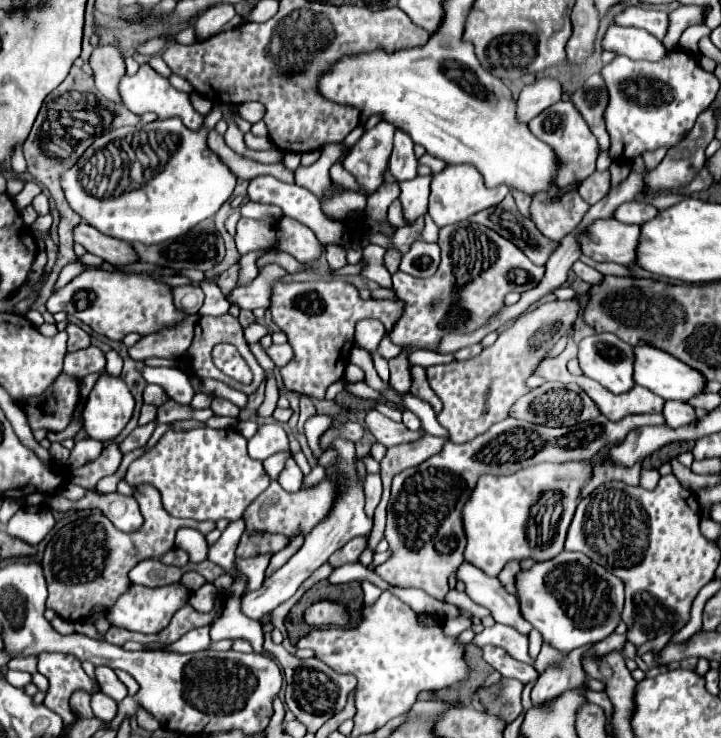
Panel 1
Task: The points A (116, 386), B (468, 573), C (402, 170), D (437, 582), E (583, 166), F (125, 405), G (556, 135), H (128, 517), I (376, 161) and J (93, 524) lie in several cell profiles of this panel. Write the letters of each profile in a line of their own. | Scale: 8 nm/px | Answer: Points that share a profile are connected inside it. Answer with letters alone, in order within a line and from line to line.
A F
B
C
D
E G
H
I
J

